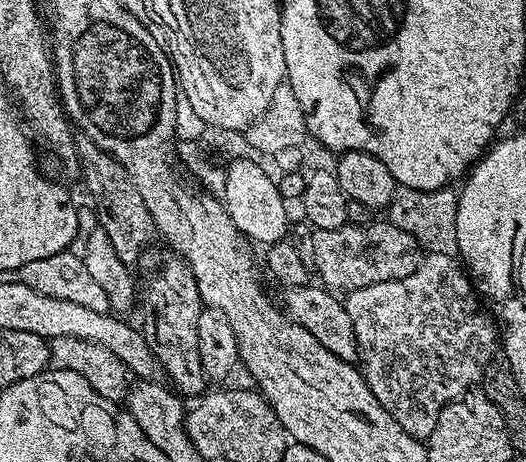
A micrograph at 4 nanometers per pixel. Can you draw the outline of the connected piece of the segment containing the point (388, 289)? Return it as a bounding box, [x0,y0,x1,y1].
[346,253,497,440]

